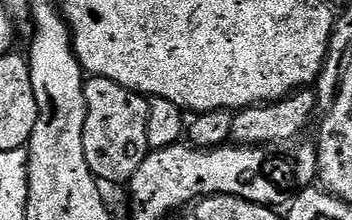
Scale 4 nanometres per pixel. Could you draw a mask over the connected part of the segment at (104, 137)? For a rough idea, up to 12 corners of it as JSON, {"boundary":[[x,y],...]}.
{"boundary":[[85,81],[83,153],[94,179],[128,184],[150,152],[149,99]]}

